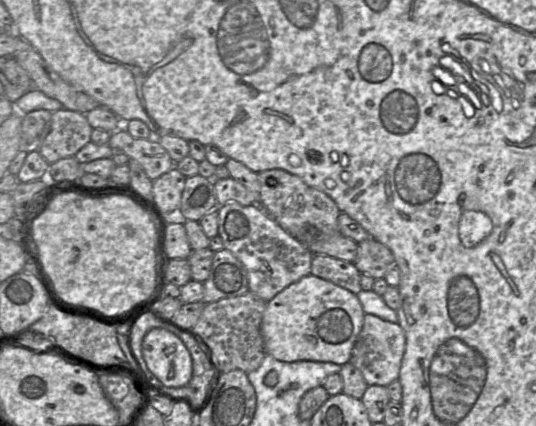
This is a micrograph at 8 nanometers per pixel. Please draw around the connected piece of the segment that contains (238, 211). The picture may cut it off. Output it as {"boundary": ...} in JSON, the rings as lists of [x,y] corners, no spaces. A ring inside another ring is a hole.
{"boundary":[[[238,202],[218,205],[218,235],[224,248],[232,252],[244,265],[249,291],[270,301],[290,284],[311,274],[313,254],[289,235],[261,206],[243,206]]]}

